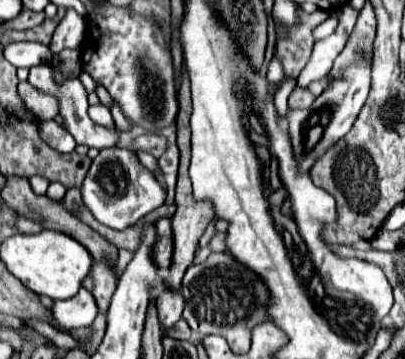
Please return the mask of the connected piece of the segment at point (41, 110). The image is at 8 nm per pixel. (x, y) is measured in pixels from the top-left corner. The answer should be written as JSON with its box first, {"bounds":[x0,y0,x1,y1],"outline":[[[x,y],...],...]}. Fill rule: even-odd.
{"bounds":[19,81,59,121],"outline":[[[29,81],[19,83],[19,95],[25,101],[25,107],[31,113],[35,113],[39,117],[39,121],[53,119],[59,113],[59,103],[55,101],[55,97],[51,97],[47,93],[39,93],[39,89],[35,89]]]}

